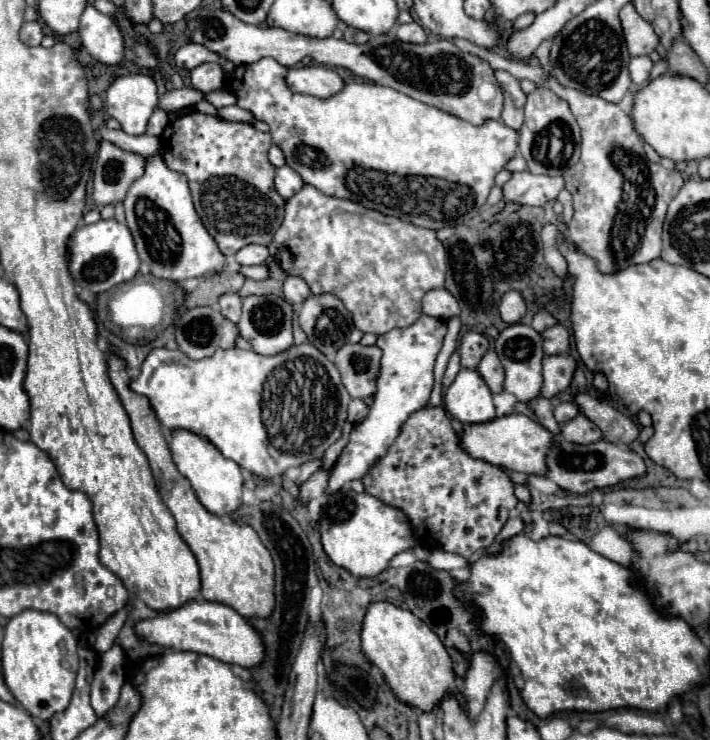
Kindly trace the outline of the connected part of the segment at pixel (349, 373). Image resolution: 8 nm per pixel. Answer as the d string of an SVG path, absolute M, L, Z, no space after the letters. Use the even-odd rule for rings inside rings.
M344 344L338 350L334 364L340 370L342 384L346 386L346 390L352 398L368 398L376 392L376 378L378 378L378 372L380 372L380 358L382 358L382 350L378 346ZM354 354L360 354L360 356L370 360L368 370L354 372L352 362L350 362Z

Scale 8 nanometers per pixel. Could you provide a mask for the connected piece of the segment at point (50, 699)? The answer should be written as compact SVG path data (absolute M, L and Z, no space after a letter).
M26 610L10 618L2 640L4 682L12 696L40 720L68 708L78 670L78 638L50 612Z

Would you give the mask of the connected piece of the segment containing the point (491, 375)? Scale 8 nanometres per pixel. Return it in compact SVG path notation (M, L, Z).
M488 350L482 362L478 364L478 372L484 378L484 382L490 386L492 394L498 394L504 390L504 368L498 360L498 354L494 350Z

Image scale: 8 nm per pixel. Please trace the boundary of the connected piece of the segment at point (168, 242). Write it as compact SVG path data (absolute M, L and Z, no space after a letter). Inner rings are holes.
M154 156L146 162L146 172L130 186L124 208L138 256L144 264L148 264L156 278L180 282L220 272L226 266L224 254L194 210L186 176L166 168L162 156Z

